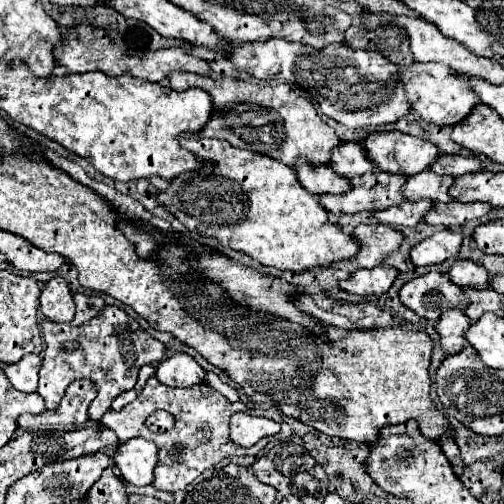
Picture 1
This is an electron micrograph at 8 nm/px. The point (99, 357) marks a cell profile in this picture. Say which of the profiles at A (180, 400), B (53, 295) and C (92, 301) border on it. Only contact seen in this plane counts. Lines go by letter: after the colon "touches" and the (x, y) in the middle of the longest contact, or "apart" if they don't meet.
A: touches (103, 414)
B: touches (56, 321)
C: touches (87, 321)

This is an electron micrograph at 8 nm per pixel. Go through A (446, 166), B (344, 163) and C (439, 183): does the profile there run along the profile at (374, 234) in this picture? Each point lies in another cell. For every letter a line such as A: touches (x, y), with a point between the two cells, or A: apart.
A: apart
B: apart
C: apart

